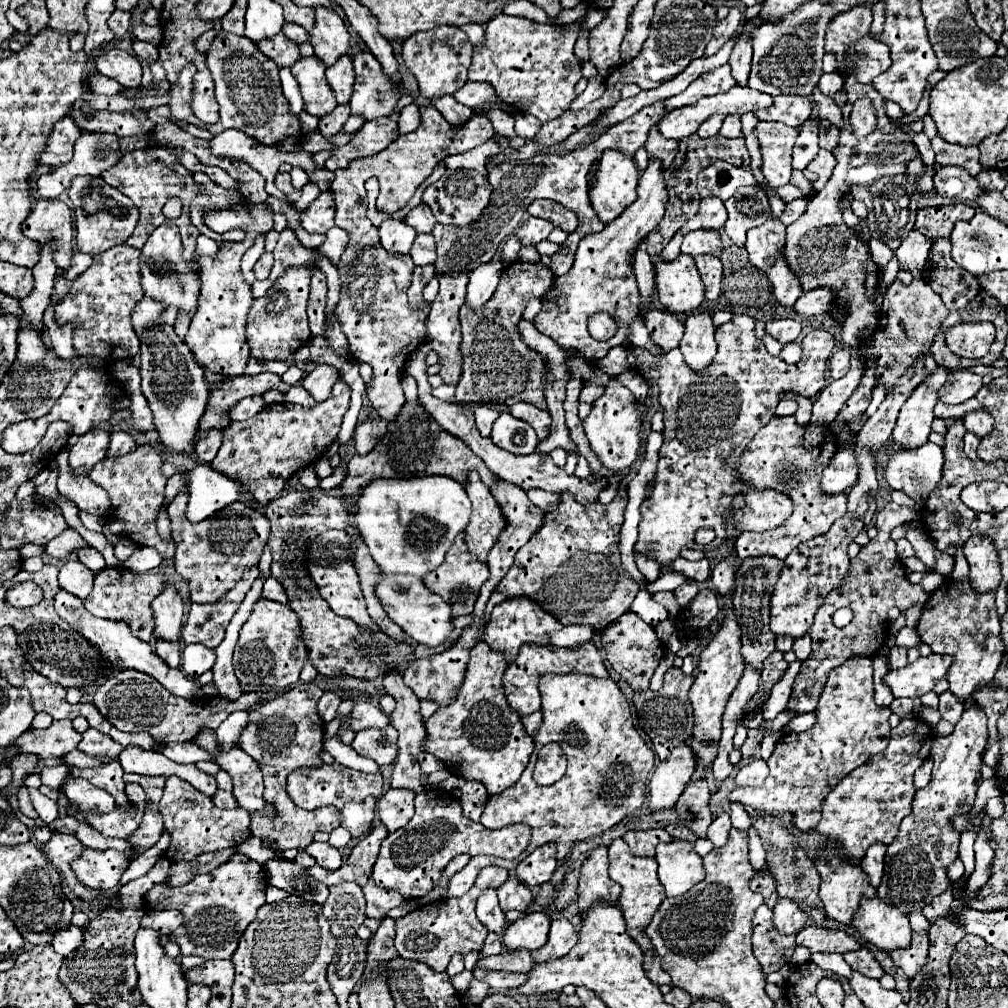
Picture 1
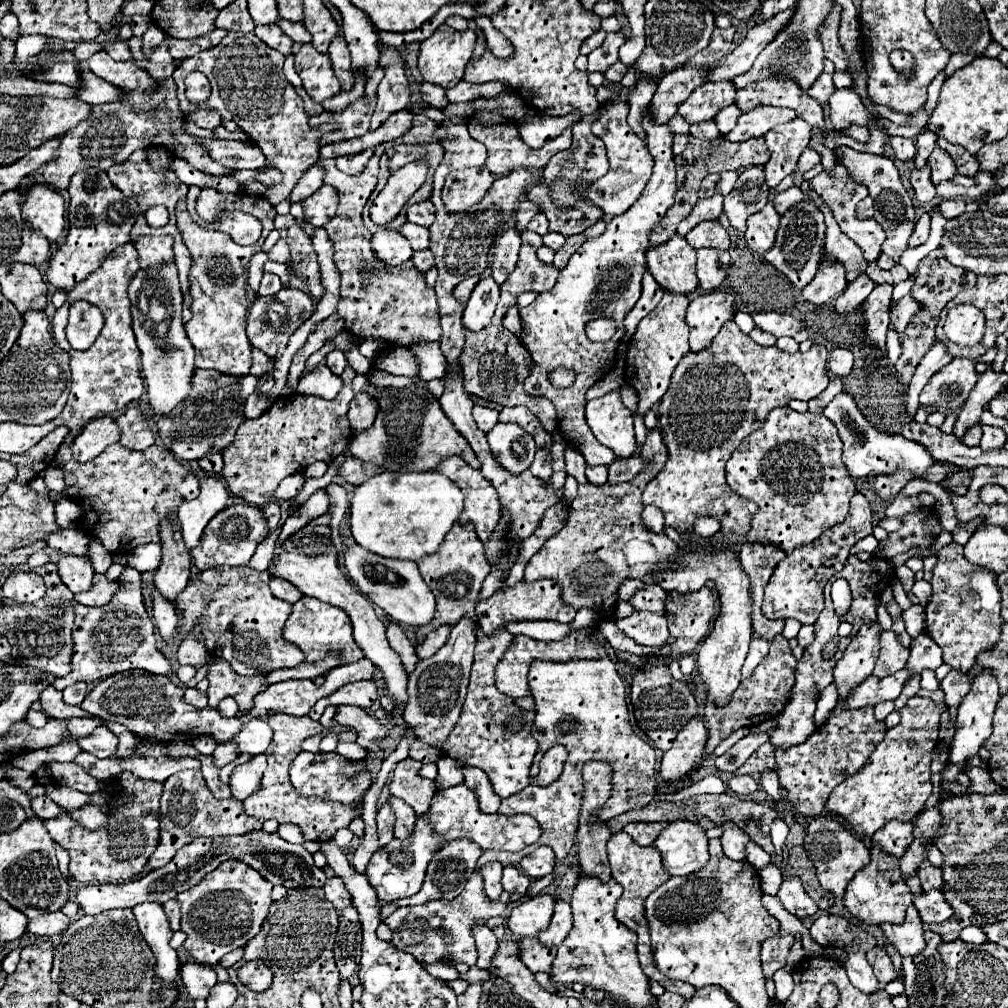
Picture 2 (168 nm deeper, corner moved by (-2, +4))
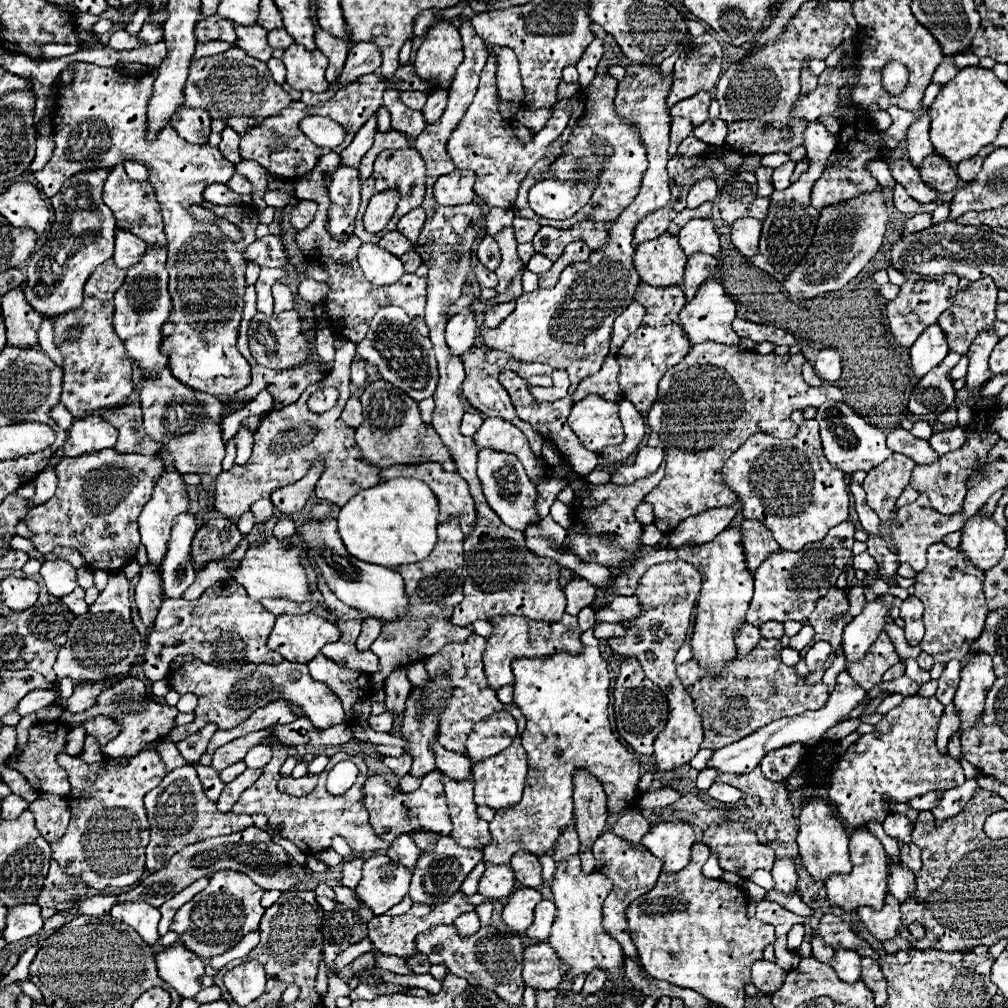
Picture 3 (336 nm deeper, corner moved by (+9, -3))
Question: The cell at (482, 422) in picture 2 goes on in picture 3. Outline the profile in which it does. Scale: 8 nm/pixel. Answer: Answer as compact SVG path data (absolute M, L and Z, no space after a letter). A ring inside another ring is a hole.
M466 412L464 418L462 418L462 434L464 436L474 436L474 432L482 426L482 422L484 422L484 418L480 414Z

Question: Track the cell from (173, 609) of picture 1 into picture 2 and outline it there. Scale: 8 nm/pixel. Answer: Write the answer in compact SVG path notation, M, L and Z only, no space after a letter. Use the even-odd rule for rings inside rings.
M173 525L161 527L161 545L163 545L163 561L155 571L155 587L157 591L169 599L177 601L177 595L187 587L191 579L191 557L181 541L181 531Z

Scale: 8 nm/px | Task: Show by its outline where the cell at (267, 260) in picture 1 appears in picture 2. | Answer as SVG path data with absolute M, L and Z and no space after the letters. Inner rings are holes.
M267 261L267 263L263 265L263 271L279 275L279 277L281 277L281 281L283 281L283 285L287 285L287 273L289 273L287 265L283 265L283 263L277 263L277 261Z

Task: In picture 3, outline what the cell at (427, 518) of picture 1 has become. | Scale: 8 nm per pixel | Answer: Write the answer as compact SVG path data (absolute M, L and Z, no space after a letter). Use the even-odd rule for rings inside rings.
M394 478L358 492L338 514L338 532L346 550L364 562L396 568L424 560L436 544L438 500L430 488L414 478Z

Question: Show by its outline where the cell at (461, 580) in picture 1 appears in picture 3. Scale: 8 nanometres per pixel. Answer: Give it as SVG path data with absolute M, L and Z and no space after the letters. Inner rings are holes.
M448 518L438 526L438 542L430 556L422 562L416 564L404 564L398 566L396 570L400 572L406 594L410 596L410 608L406 616L400 616L396 622L384 624L380 636L372 644L372 652L380 658L380 672L372 676L372 684L376 690L384 686L384 680L390 676L390 672L396 666L408 666L418 660L424 660L438 650L442 650L450 642L464 642L472 630L470 628L460 628L450 624L450 612L454 610L456 604L462 602L462 568L464 568L464 558L462 558L462 542L464 534L458 526L458 520Z

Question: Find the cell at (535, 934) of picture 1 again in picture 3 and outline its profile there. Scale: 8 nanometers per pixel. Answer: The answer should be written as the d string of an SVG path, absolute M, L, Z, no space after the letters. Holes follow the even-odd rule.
M516 888L510 896L508 902L504 906L502 912L502 920L508 926L508 932L512 934L524 934L528 924L532 922L534 916L534 908L536 904L542 900L540 892L534 888Z

